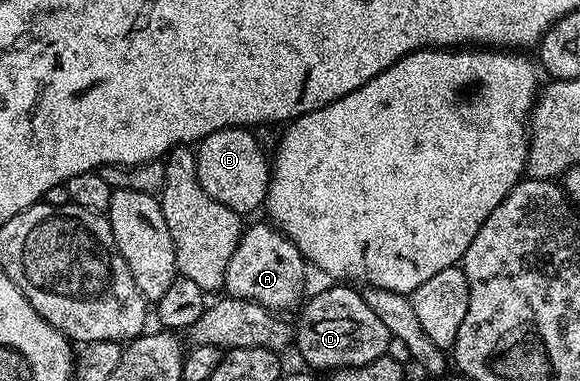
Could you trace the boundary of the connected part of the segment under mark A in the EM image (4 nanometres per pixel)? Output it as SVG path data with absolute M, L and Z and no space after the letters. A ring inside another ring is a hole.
M269 222L264 223L253 224L250 228L248 225L242 231L239 246L235 246L235 254L231 254L231 262L227 262L224 291L234 300L250 300L259 306L270 308L272 312L285 314L288 313L288 308L295 307L296 309L306 299L305 268L307 269L307 261L305 255L276 226Z

